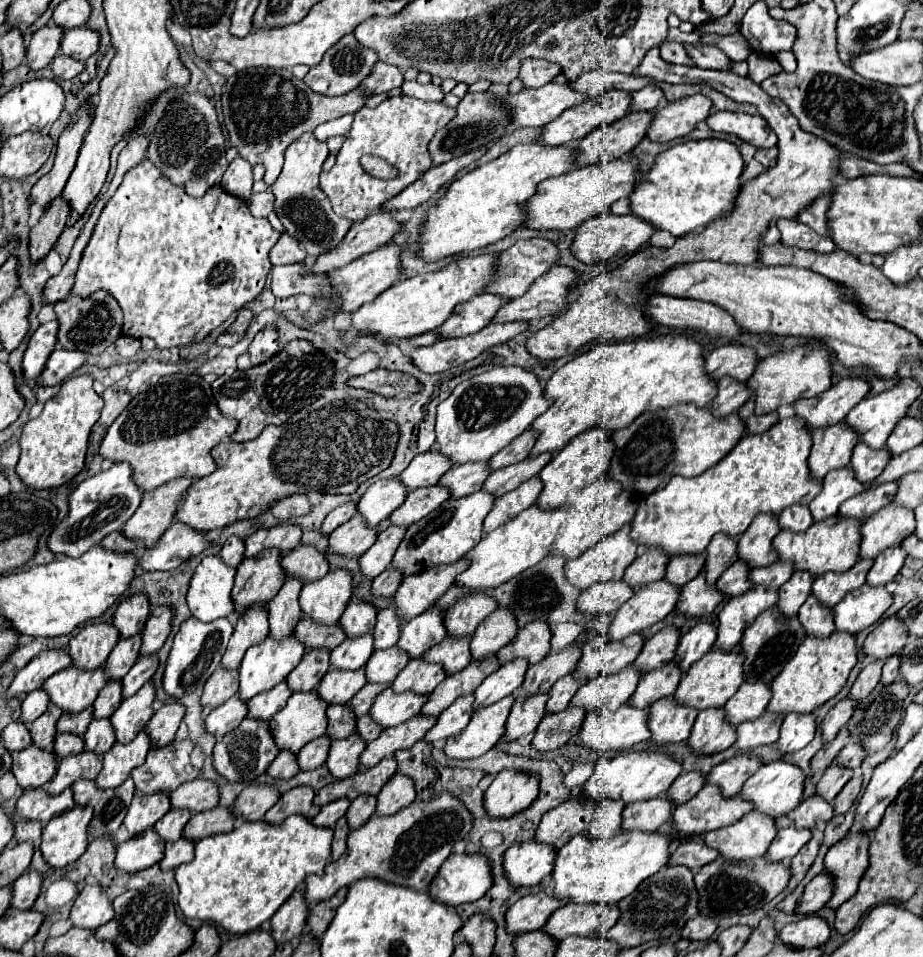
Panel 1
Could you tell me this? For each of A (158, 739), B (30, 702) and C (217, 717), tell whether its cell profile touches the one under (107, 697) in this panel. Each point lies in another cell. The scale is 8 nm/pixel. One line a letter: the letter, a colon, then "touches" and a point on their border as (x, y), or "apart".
A: apart
B: apart
C: apart

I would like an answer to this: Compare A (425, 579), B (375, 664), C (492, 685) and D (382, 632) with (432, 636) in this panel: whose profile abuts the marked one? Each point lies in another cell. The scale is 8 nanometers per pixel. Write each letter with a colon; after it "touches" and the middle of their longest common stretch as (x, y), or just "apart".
A: touches (418, 615)
B: touches (403, 652)
C: apart
D: touches (399, 634)

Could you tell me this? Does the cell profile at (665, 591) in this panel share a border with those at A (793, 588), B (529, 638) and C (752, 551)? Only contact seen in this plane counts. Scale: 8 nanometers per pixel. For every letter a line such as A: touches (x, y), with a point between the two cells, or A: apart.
A: apart
B: apart
C: apart

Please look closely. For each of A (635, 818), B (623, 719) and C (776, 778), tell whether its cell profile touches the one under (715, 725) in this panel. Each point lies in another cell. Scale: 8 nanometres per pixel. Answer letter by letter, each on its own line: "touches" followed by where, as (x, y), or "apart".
A: apart
B: apart
C: apart

